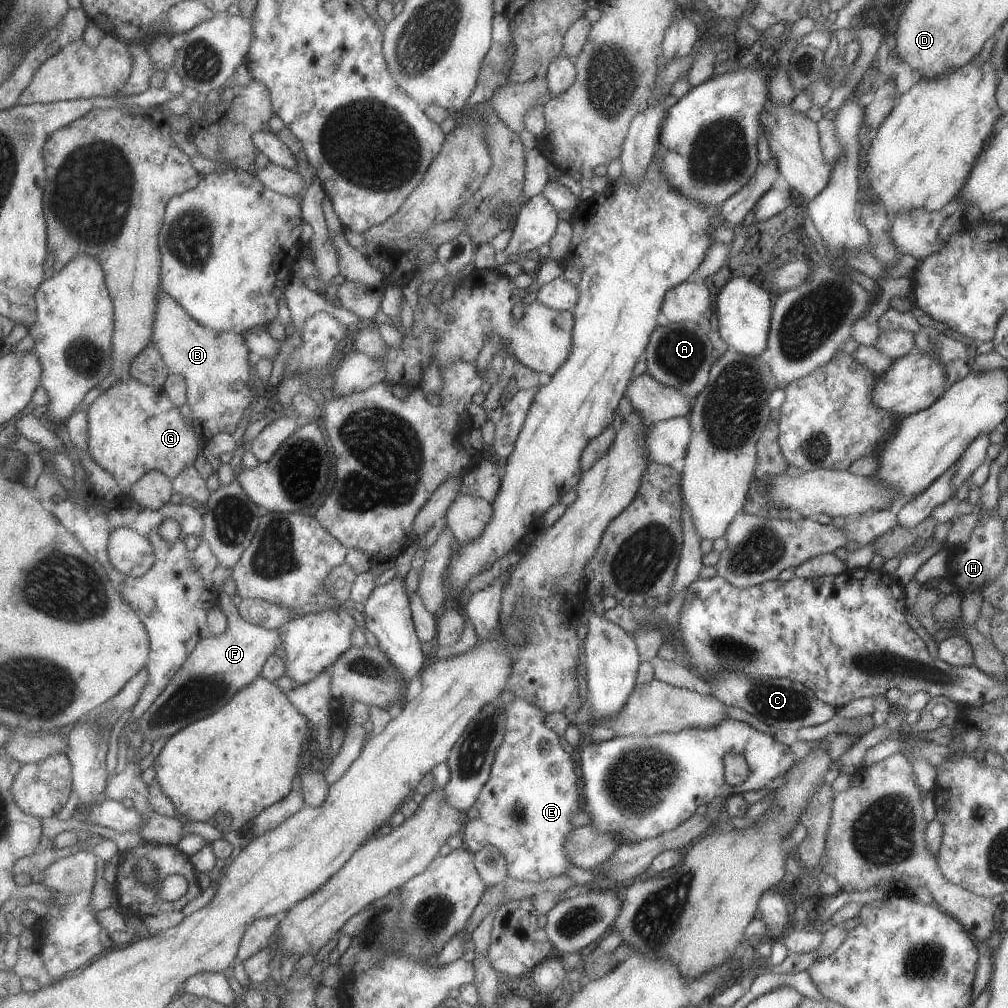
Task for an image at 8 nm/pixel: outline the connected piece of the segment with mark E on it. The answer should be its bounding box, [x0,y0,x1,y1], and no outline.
[462,697,584,882]

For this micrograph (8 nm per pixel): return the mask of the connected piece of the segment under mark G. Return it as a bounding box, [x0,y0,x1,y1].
[88,377,204,492]

